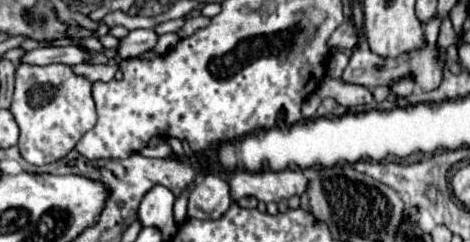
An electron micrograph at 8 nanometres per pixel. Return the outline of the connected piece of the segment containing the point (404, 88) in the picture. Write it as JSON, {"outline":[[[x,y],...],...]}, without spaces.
{"outline":[[[403,79],[403,81],[397,81],[395,85],[391,85],[391,91],[399,97],[409,97],[413,93],[413,81],[411,79]]]}

